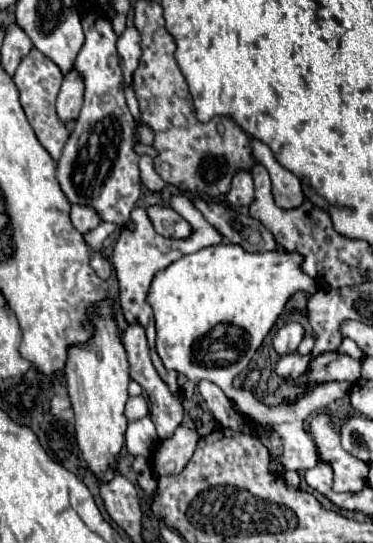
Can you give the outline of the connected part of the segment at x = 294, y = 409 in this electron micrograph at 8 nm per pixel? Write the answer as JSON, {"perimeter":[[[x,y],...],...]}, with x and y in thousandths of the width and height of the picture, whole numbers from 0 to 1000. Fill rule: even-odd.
{"perimeter":[[[877,703],[866,711],[845,711],[823,729],[812,729],[807,737],[796,740],[769,740],[769,744],[748,744],[748,748],[727,748],[716,751],[710,744],[689,740],[684,737],[625,737],[625,748],[630,755],[641,755],[641,762],[651,762],[668,777],[721,777],[737,796],[748,796],[748,803],[759,807],[759,818],[764,818],[764,847],[753,847],[748,855],[764,862],[764,866],[828,866],[834,858],[850,858],[855,855],[855,836],[845,829],[845,814],[834,814],[834,803],[812,792],[812,773],[839,762],[845,755],[855,751],[871,751],[882,744],[893,744],[893,733],[920,733],[925,726],[936,726],[936,715],[941,707],[936,703]]]}

